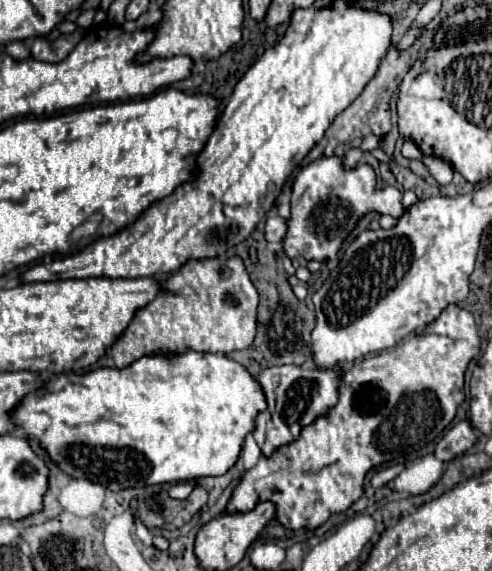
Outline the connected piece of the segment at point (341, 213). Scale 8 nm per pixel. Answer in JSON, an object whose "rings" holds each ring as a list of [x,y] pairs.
{"rings":[[[322,156],[312,160],[308,166],[302,166],[294,178],[290,218],[286,220],[288,230],[282,240],[282,250],[288,258],[302,256],[304,260],[318,262],[332,260],[346,236],[368,212],[400,218],[404,212],[402,192],[394,186],[378,188],[376,174],[370,164],[346,170],[342,166],[342,156]]]}

